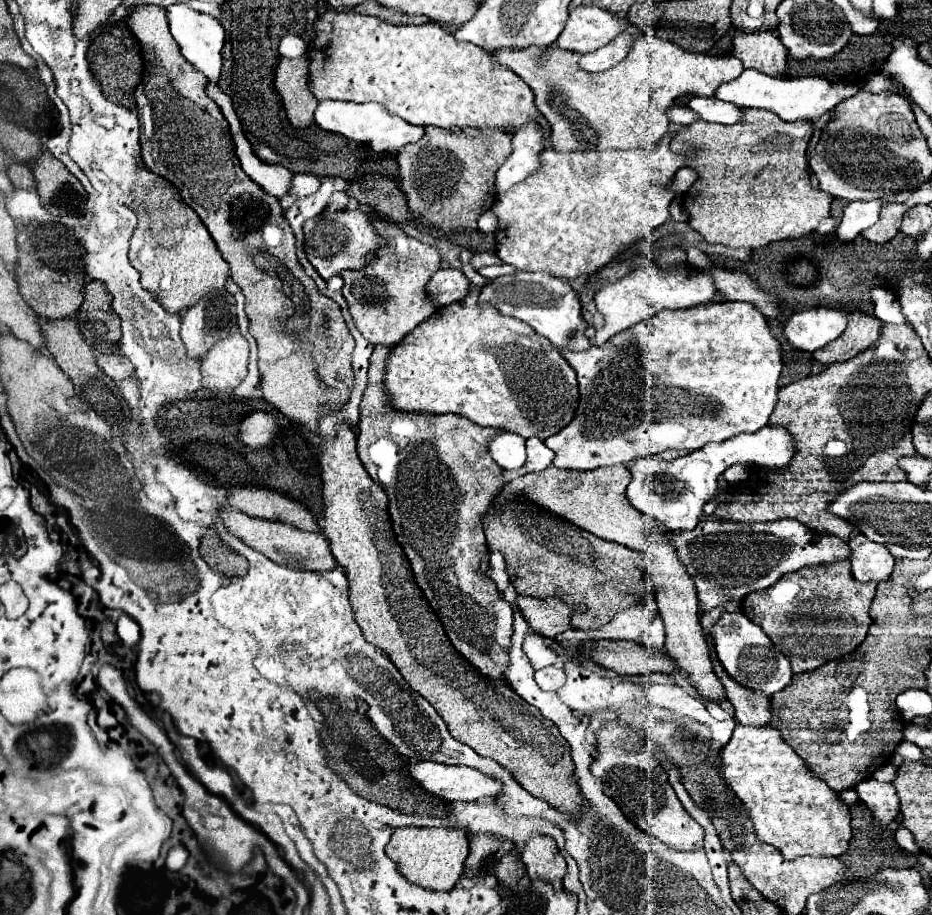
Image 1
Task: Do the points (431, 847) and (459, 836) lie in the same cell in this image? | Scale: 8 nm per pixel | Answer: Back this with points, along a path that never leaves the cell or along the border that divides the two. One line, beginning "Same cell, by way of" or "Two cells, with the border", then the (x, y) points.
Same cell, by way of (449, 848)

